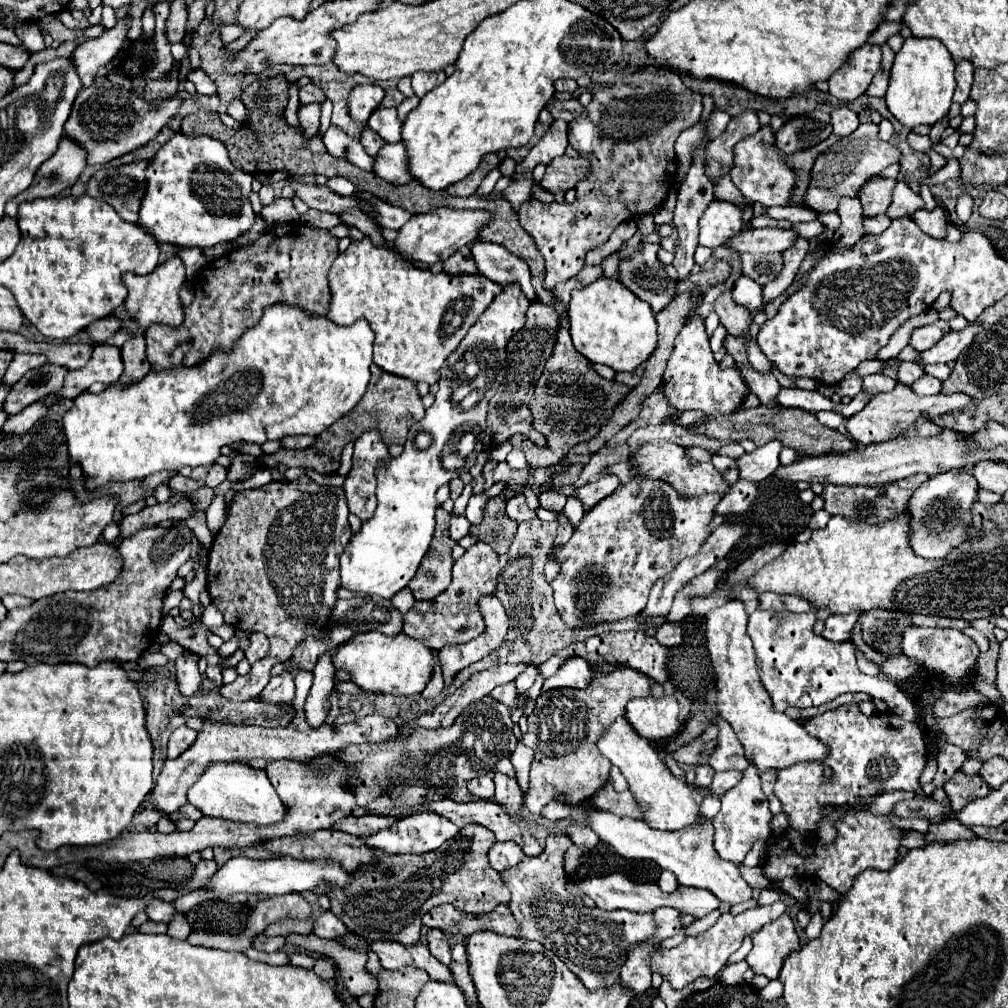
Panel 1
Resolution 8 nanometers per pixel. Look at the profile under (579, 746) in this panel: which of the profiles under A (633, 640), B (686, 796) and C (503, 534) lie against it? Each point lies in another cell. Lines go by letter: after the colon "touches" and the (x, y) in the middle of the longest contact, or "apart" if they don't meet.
A: touches (639, 671)
B: touches (599, 738)
C: apart

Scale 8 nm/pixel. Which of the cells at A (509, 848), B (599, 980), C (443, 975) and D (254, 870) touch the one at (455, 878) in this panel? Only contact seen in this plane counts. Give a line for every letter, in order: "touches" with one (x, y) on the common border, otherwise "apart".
A: touches (488, 859)
B: touches (506, 886)
C: touches (395, 941)
D: touches (341, 886)

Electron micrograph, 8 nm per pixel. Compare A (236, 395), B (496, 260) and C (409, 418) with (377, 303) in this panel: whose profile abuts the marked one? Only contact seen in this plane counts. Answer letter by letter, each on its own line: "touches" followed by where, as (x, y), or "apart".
A: touches (352, 323)
B: touches (490, 279)
C: touches (394, 373)

